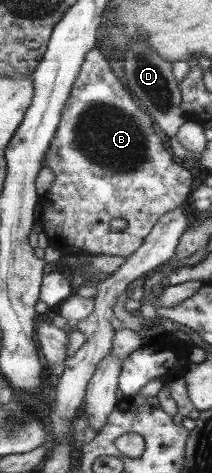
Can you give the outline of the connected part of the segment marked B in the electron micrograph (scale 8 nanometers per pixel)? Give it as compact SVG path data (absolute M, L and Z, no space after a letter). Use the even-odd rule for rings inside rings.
M95 47L87 55L81 75L75 81L74 91L62 114L58 134L55 135L44 162L55 174L55 180L50 189L41 196L42 216L39 218L39 224L49 245L57 249L62 256L89 257L107 254L129 258L145 242L147 233L157 218L169 210L179 208L191 192L191 174L171 160L171 154L163 148L161 138L153 132L153 124L147 118L147 113L137 106L133 96L113 74L103 52ZM115 218L123 218L126 221L127 227L124 231L113 232L111 222Z

